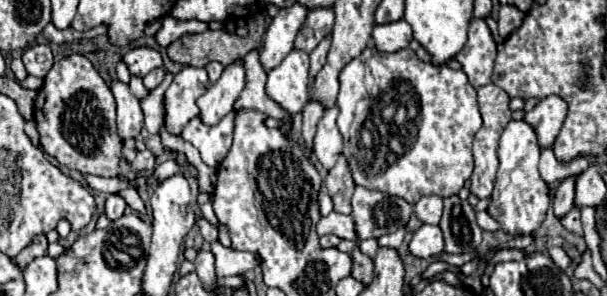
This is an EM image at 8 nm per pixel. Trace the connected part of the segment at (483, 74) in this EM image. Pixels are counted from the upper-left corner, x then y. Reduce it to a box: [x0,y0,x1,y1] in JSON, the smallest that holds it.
[455,17,497,89]

